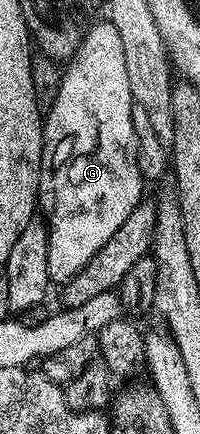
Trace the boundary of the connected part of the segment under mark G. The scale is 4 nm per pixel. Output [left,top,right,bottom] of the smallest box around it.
[38,20,146,284]

